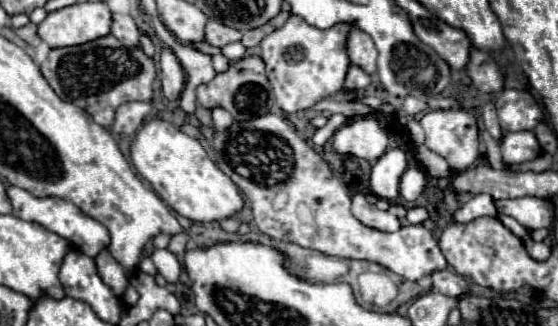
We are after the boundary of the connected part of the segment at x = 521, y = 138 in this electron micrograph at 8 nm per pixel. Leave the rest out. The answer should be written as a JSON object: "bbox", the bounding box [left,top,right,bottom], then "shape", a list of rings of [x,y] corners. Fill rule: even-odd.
{"bbox":[500,131,538,163],"shape":[[[532,131],[506,133],[500,141],[504,163],[524,163],[538,157],[538,141]]]}

